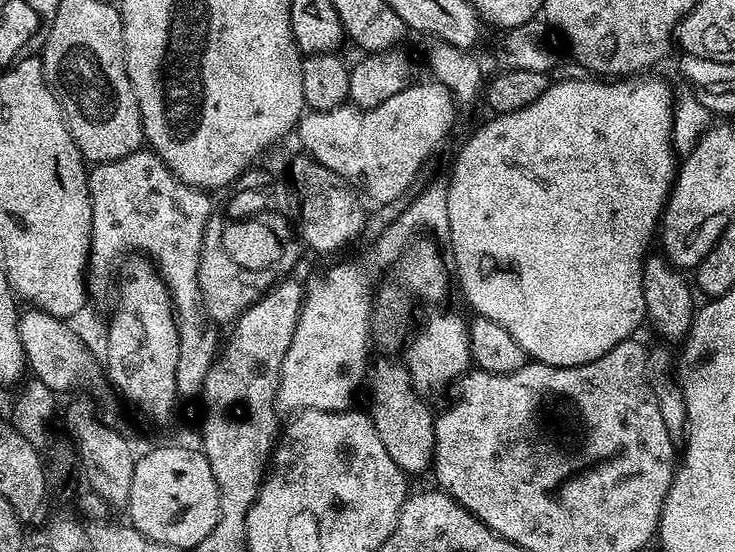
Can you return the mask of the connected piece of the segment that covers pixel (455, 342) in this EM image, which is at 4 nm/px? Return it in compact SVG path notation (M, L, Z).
M436 312L425 318L424 325L416 333L411 333L402 352L402 363L409 372L412 388L419 396L431 398L439 392L447 393L450 385L469 371L472 355L468 325L466 320L452 312Z

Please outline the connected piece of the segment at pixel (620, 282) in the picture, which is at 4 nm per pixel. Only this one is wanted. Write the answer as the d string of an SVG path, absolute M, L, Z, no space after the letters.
M644 74L639 78L620 78L615 82L605 82L600 78L584 78L588 80L560 80L557 84L556 81L549 83L548 89L542 94L542 98L534 98L534 102L530 102L530 106L522 106L522 110L493 115L491 117L493 120L486 121L461 146L460 153L457 154L456 161L452 164L452 176L449 175L447 177L446 214L448 215L448 234L446 240L447 243L452 243L452 256L450 252L450 260L454 265L455 279L456 276L460 279L460 288L464 291L464 296L468 299L469 306L473 308L473 313L476 316L490 318L490 322L498 322L498 326L502 326L502 330L506 330L506 334L510 334L510 338L514 338L514 342L518 342L518 346L522 346L522 350L528 353L533 361L549 364L555 368L577 368L586 362L594 362L594 358L602 358L602 354L614 350L614 346L618 346L623 340L633 339L637 335L636 331L639 330L640 323L642 325L645 323L646 313L644 311L644 295L642 294L644 257L649 255L651 248L648 247L654 244L658 225L664 215L664 205L668 202L668 194L672 190L672 182L676 179L678 171L678 157L676 151L672 149L672 106L674 103L674 92L673 89L668 89L666 81L659 80L656 76L648 75L652 74Z

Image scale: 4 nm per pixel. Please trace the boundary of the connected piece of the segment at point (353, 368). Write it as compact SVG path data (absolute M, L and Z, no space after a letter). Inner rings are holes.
M332 264L329 268L324 268L321 270L317 276L312 276L309 280L306 280L306 289L304 292L304 302L302 304L302 310L300 311L300 317L298 318L298 326L294 330L294 338L290 338L290 350L286 350L286 358L282 358L282 374L280 375L280 385L278 386L278 390L276 391L276 403L279 405L281 409L284 408L288 411L288 414L295 413L297 410L303 410L309 408L310 410L330 410L331 412L346 412L349 411L353 407L352 399L356 396L356 391L361 391L362 385L366 380L366 373L369 371L370 367L370 357L368 358L368 344L370 348L370 341L372 340L372 313L374 311L374 291L372 292L372 284L368 281L368 276L363 272L362 269L359 268L356 264Z

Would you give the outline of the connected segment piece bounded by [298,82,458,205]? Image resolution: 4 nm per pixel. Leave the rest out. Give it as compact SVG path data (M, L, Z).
M413 82L404 88L394 98L386 98L373 108L358 108L341 106L331 108L328 112L305 111L298 125L300 144L313 160L324 165L329 172L357 172L368 196L376 200L377 205L394 202L403 197L407 188L416 180L416 175L424 168L424 163L432 156L432 151L443 142L456 120L458 102L452 96L452 91L439 82L419 84Z

